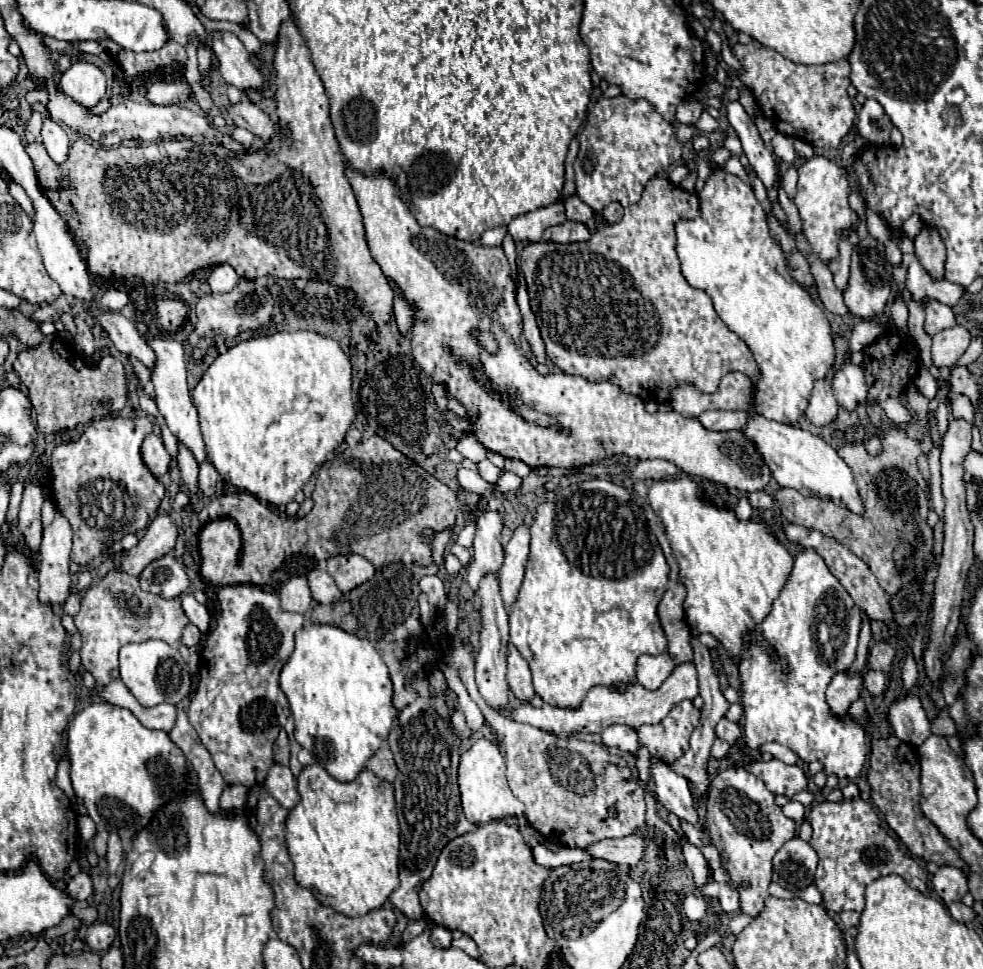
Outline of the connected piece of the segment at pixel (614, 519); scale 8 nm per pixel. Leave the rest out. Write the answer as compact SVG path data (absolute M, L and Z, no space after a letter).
M593 479L593 481L583 481L577 485L563 487L545 501L543 505L537 507L535 511L535 521L531 525L531 553L529 561L525 567L525 579L519 589L517 601L513 607L509 607L509 641L519 649L519 653L525 657L525 661L531 667L533 673L533 685L535 693L549 705L553 707L577 707L577 703L583 703L585 691L589 687L629 687L629 683L635 681L635 663L637 657L643 653L649 655L661 655L667 651L667 639L661 629L659 617L657 617L657 605L665 593L665 583L669 577L669 565L665 561L665 555L653 535L653 531L647 527L647 519L639 507L633 505L631 495L621 487L615 485L613 481L603 481L603 479Z

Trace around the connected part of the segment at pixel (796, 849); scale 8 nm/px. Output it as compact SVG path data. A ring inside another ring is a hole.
M799 837L787 841L773 857L773 879L789 891L805 889L813 883L817 853Z

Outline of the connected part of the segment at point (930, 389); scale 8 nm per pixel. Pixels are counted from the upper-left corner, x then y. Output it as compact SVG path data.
M921 371L915 383L917 383L917 387L921 389L921 393L927 399L933 399L935 397L935 393L937 393L937 381L935 381L935 377L929 371Z

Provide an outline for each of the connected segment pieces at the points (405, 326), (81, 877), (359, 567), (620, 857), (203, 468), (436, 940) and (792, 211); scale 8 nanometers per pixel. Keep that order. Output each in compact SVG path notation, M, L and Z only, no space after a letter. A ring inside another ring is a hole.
M387 279L389 281L389 287L393 289L395 297L393 297L393 317L395 317L395 323L397 323L397 329L399 333L405 337L405 339L411 339L411 327L415 323L415 315L417 315L417 309L401 295L401 291L397 289L397 285L393 283L393 279Z
M81 871L77 877L73 877L73 879L67 883L67 893L69 893L69 897L75 899L75 901L85 901L85 899L93 893L91 877Z
M335 555L327 559L327 571L329 575L333 575L337 587L345 593L351 591L353 587L369 581L375 573L373 565L361 557L361 555Z
M629 835L623 839L603 839L591 843L585 853L589 853L593 859L605 859L621 867L635 867L643 857L643 837Z
M209 461L201 463L201 465L199 465L199 489L201 489L201 493L207 495L207 497L211 497L211 495L215 493L217 481L219 481L217 469L215 469Z
M435 925L435 927L431 929L429 941L433 943L433 947L441 947L441 949L451 947L451 931L445 929L445 927L441 927L441 925Z
M780 186L780 188L778 189L778 201L783 207L783 209L785 209L785 212L789 217L791 230L793 231L793 234L795 236L799 235L799 233L801 233L802 231L802 221L797 207L795 206L793 201L787 197L787 194L784 191L783 186Z

